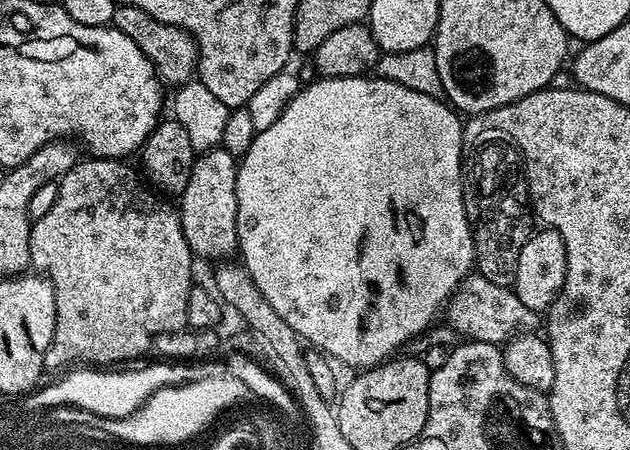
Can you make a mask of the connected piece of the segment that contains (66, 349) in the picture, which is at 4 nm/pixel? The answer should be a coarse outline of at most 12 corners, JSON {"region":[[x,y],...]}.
{"region":[[123,159],[59,177],[30,264],[44,367],[116,366],[183,332],[180,214]]}

